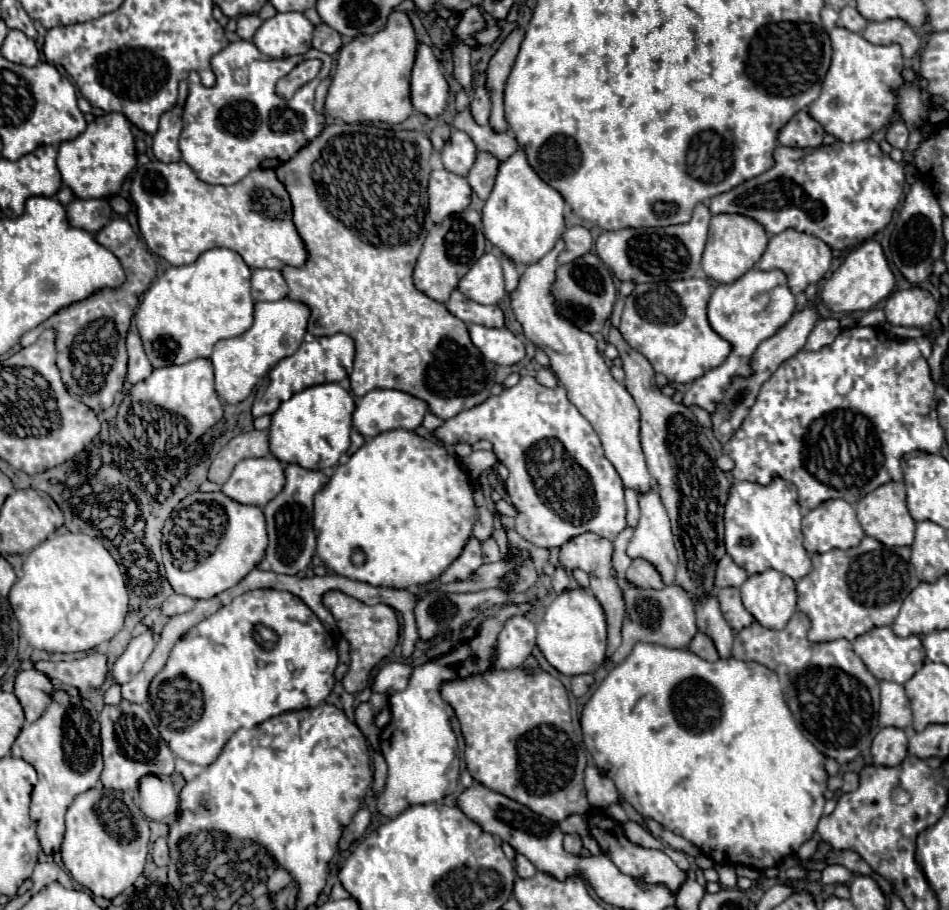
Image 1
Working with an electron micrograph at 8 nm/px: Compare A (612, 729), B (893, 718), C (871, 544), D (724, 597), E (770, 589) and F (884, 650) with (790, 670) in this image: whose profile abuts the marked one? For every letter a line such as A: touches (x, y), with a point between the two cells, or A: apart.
A: touches (785, 701)
B: touches (879, 705)
C: touches (821, 641)
D: touches (745, 627)
E: touches (772, 628)
F: touches (864, 664)

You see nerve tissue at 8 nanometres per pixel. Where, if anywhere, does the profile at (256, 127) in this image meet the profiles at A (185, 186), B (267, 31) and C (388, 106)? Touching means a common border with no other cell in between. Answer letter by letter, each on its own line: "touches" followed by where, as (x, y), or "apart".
A: touches (222, 184)
B: touches (278, 57)
C: touches (333, 66)

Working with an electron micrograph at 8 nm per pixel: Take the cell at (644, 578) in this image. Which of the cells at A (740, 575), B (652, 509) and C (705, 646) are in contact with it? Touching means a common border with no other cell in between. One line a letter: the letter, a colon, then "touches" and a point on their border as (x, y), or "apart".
A: apart
B: touches (653, 566)
C: apart

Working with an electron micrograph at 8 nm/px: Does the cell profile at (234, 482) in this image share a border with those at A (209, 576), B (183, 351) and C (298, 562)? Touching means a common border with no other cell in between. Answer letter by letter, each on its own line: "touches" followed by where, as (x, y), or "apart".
A: touches (239, 502)
B: apart
C: touches (280, 490)

